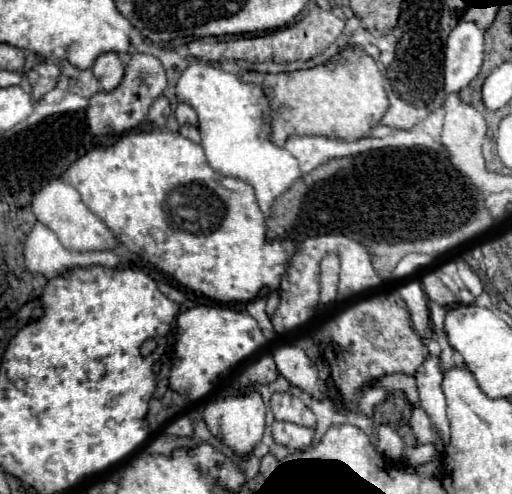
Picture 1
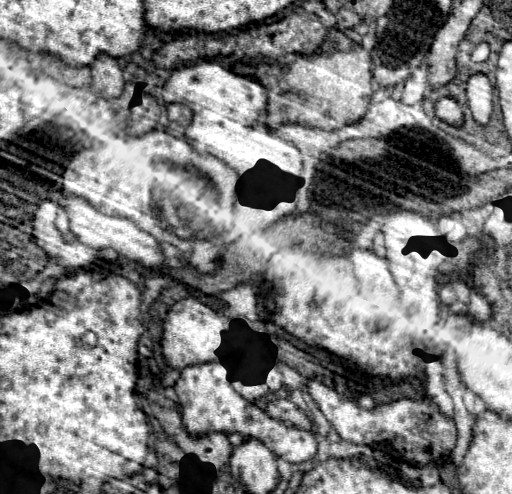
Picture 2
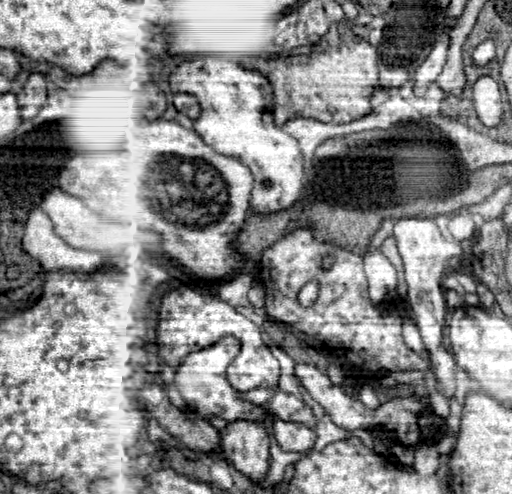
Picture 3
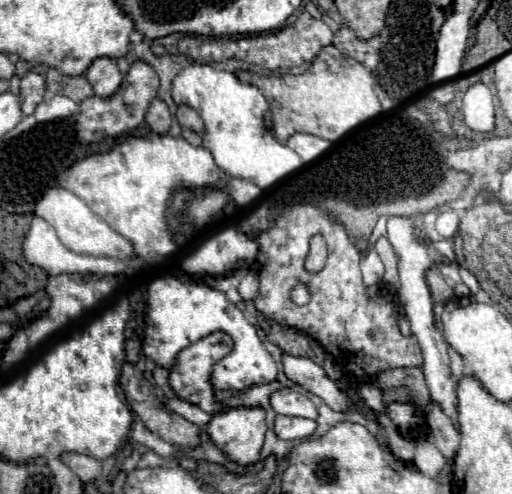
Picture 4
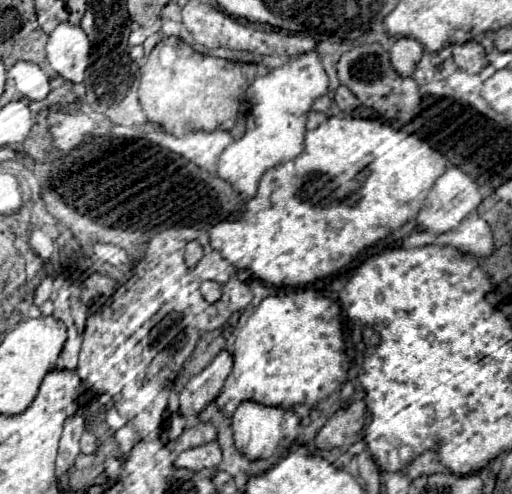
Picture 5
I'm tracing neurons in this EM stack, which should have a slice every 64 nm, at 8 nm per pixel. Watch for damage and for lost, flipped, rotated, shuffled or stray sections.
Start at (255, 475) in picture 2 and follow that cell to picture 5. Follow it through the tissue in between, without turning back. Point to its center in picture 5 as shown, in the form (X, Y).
(258, 433)

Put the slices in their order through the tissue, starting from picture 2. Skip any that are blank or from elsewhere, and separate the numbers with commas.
2, 3, 4, 1, 5

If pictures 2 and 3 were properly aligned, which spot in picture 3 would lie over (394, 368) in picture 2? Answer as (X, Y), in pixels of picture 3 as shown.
(389, 357)

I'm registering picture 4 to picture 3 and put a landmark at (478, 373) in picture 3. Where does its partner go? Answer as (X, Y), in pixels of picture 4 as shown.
(473, 368)

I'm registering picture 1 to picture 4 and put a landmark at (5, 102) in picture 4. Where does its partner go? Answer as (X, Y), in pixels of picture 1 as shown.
(14, 98)

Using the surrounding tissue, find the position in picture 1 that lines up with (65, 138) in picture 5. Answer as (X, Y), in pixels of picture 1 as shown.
(461, 158)

